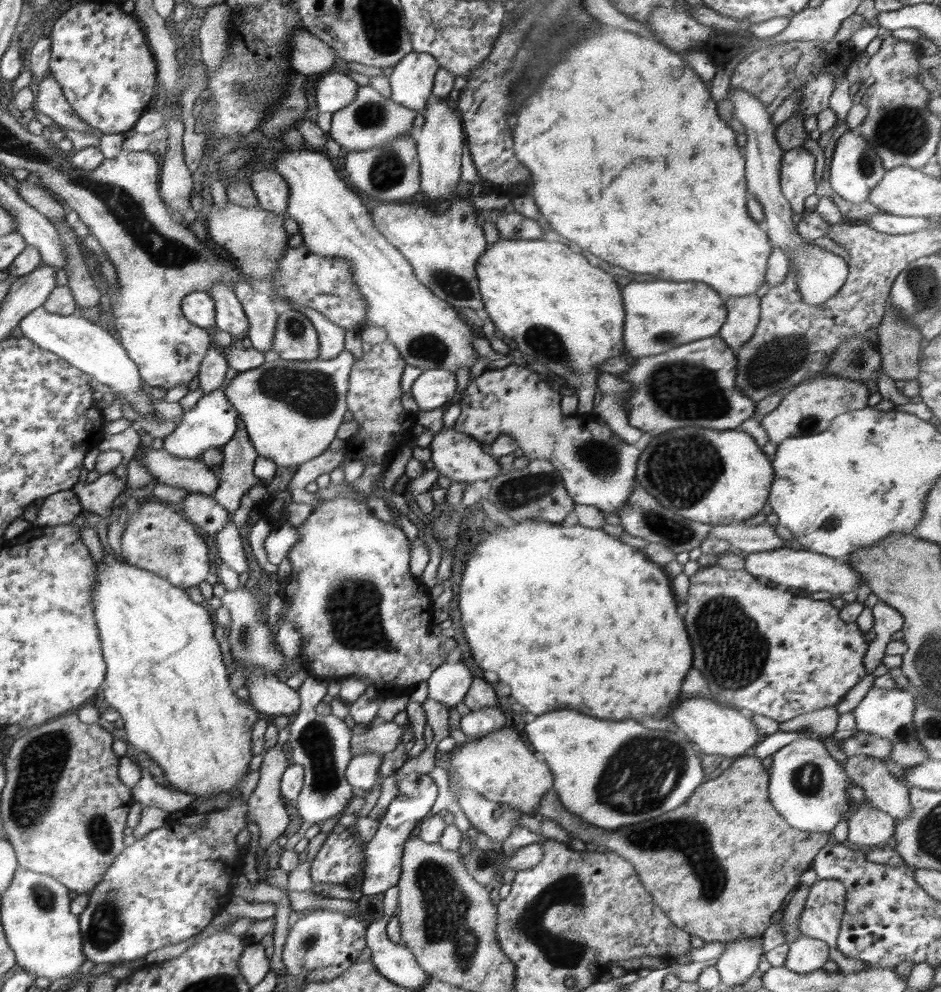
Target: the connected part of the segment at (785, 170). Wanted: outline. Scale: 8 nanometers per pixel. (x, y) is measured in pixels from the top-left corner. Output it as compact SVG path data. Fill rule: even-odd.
M804 147L792 148L782 156L780 186L794 213L802 213L804 200L816 192L815 166L816 156Z

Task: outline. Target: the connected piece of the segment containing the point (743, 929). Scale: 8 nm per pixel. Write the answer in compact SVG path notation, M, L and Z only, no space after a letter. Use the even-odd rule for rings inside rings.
M745 755L738 757L735 761L720 774L717 778L704 780L700 786L696 787L696 790L692 792L692 796L688 797L688 800L675 808L668 811L656 818L648 819L639 823L628 824L624 821L621 827L617 827L614 830L605 829L586 823L582 821L578 815L570 813L566 810L566 807L560 802L557 794L554 790L546 792L540 800L540 804L537 804L536 813L543 817L551 819L554 823L558 823L564 830L567 830L570 835L577 840L578 845L596 847L598 845L606 846L608 851L616 852L623 856L634 868L644 888L652 895L654 902L657 904L664 913L668 916L668 919L681 930L689 932L690 935L700 937L706 943L728 943L732 941L738 941L739 939L750 939L763 937L764 934L770 929L770 924L775 921L776 917L782 911L786 899L794 892L800 885L800 877L802 874L811 868L812 861L816 858L818 851L826 845L828 842L828 832L808 832L801 831L797 828L791 827L785 818L782 818L780 813L776 812L773 807L772 801L768 796L768 784L770 774L764 769L762 765L762 759L755 756Z

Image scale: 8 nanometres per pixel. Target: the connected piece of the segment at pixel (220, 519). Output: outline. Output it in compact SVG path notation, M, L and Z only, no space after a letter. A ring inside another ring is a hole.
M190 493L182 504L185 518L203 534L216 535L228 522L229 514L210 495Z

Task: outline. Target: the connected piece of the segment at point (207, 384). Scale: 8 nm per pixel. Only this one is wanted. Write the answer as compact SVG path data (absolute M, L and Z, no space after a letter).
M210 346L208 351L204 353L204 359L200 363L200 371L198 371L198 384L206 395L220 387L226 377L228 370L228 361L223 352L218 352L214 346Z

